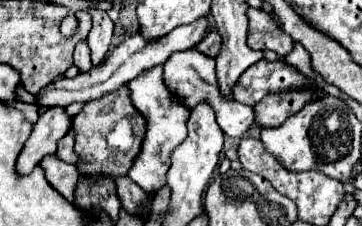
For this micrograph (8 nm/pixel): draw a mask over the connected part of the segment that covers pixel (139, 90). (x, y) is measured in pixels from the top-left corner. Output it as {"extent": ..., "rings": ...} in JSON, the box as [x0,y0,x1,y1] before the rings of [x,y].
{"extent":[128,66,190,194],"rings":[[[154,66],[152,70],[142,72],[136,76],[130,84],[130,98],[134,108],[146,118],[146,136],[142,142],[142,150],[138,158],[134,160],[128,176],[146,192],[146,194],[156,194],[164,184],[166,184],[166,172],[170,168],[170,154],[172,150],[184,142],[188,128],[186,122],[190,118],[190,110],[182,104],[172,104],[172,94],[166,88],[162,80],[162,66]]]}

